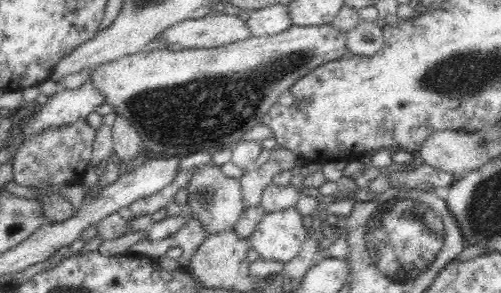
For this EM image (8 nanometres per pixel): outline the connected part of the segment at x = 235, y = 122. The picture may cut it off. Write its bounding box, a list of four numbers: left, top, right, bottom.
[89,23,349,154]

